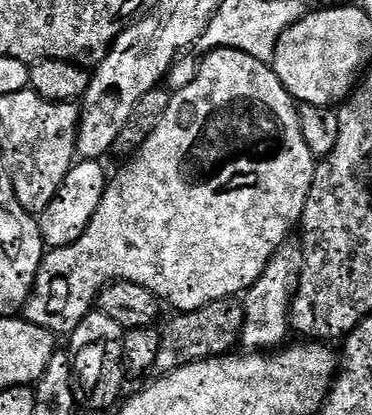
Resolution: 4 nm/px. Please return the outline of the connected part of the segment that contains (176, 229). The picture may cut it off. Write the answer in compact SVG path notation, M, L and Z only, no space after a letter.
M221 47L204 52L200 56L194 79L170 94L167 111L163 113L163 117L159 117L155 129L146 135L145 142L126 162L130 163L118 173L117 179L108 180L103 201L99 201L99 209L95 209L95 217L91 217L91 225L87 225L83 237L79 237L79 241L66 247L52 248L46 254L35 277L33 292L29 294L29 300L25 303L23 318L52 331L58 337L68 337L73 334L79 321L83 321L83 317L89 315L97 302L101 288L117 281L131 281L135 285L143 285L143 289L151 289L151 293L155 293L162 304L169 306L170 303L174 307L172 310L177 313L194 311L220 299L244 296L245 292L255 285L255 281L259 281L270 259L286 246L285 238L288 237L289 230L292 227L294 230L300 224L309 190L313 187L313 178L317 176L319 163L311 149L307 149L307 141L303 141L303 129L299 129L298 110L298 104L283 85L283 81L279 81L279 77L268 62L257 60L237 48Z

